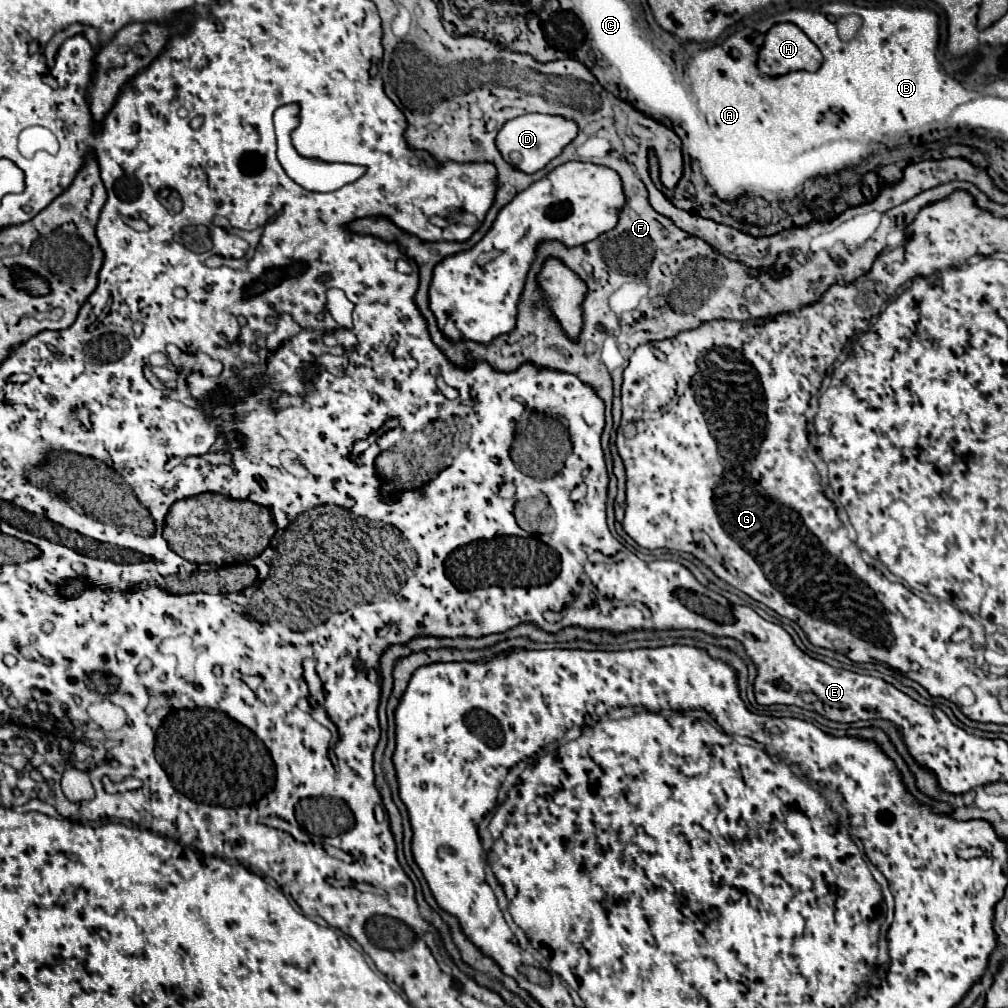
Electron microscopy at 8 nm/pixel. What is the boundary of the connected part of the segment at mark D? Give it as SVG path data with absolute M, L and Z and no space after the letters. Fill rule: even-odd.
M525 114L513 120L507 120L503 128L497 132L497 150L501 152L503 160L513 164L517 170L525 174L533 174L541 170L549 160L561 154L561 150L577 136L577 124L565 120L561 116L547 116L547 114Z

